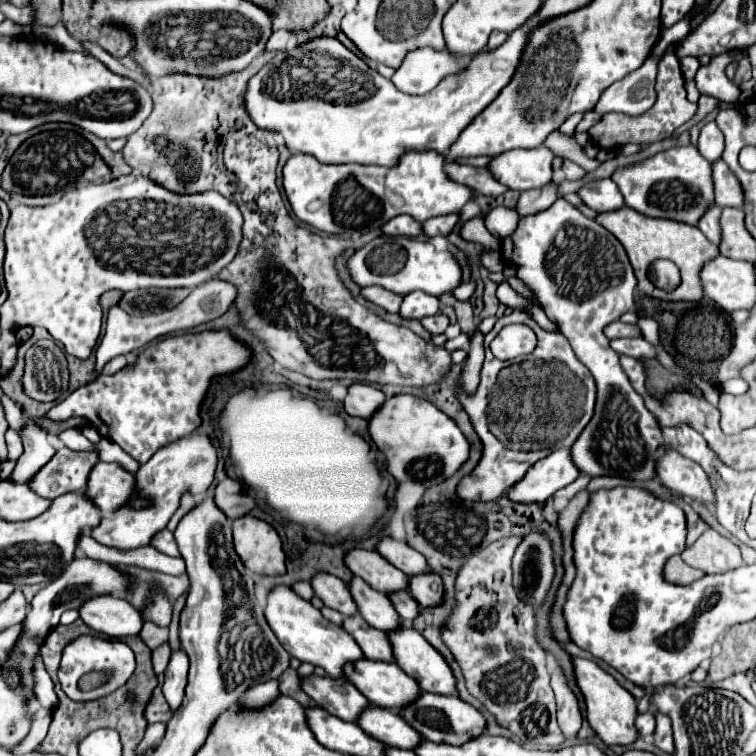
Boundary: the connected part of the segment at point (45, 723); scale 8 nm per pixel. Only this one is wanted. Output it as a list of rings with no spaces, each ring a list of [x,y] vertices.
[[[33,704],[31,706],[31,730],[29,734],[11,750],[13,754],[25,754],[25,752],[33,752],[37,744],[43,742],[43,738],[47,736],[47,728],[51,724],[51,710]]]

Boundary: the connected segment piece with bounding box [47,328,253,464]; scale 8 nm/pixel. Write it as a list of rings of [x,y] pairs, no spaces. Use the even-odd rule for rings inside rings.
[[[227,328],[169,336],[139,352],[133,366],[125,366],[115,376],[101,374],[99,382],[77,388],[61,404],[55,404],[47,416],[55,422],[73,416],[87,418],[101,436],[117,442],[131,458],[145,464],[159,446],[195,432],[201,426],[201,404],[211,380],[243,370],[251,364],[251,358],[251,346],[237,340]]]

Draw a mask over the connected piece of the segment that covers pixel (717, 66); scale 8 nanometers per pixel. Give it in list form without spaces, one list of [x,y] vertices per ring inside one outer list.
[[[733,50],[733,52],[725,52],[725,54],[719,54],[711,60],[709,66],[701,66],[697,76],[695,76],[695,84],[697,84],[697,90],[701,94],[707,94],[707,96],[713,96],[717,100],[723,100],[723,102],[737,102],[741,90],[725,76],[725,66],[733,60],[739,60],[747,54],[747,50]]]

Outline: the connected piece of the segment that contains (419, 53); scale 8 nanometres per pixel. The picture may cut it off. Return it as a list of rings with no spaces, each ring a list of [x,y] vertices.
[[[419,48],[405,56],[401,68],[393,74],[391,82],[399,92],[427,94],[447,74],[459,72],[465,64],[467,60],[453,58],[453,54],[447,54],[447,50],[435,52],[431,48]]]

